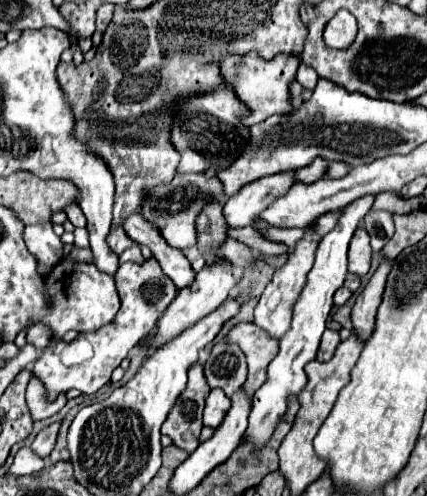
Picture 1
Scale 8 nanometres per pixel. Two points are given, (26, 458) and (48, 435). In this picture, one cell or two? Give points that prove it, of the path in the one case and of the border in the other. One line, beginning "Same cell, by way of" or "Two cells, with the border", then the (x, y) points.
Two cells, with the border (31, 447), (41, 458), (47, 459)

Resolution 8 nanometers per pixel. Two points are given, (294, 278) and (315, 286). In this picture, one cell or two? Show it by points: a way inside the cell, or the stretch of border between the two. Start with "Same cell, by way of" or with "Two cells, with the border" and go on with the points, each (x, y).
Two cells, with the border (280, 339), (290, 328), (293, 304), (297, 301), (298, 295), (305, 285), (306, 275), (313, 267), (316, 251), (322, 237)

